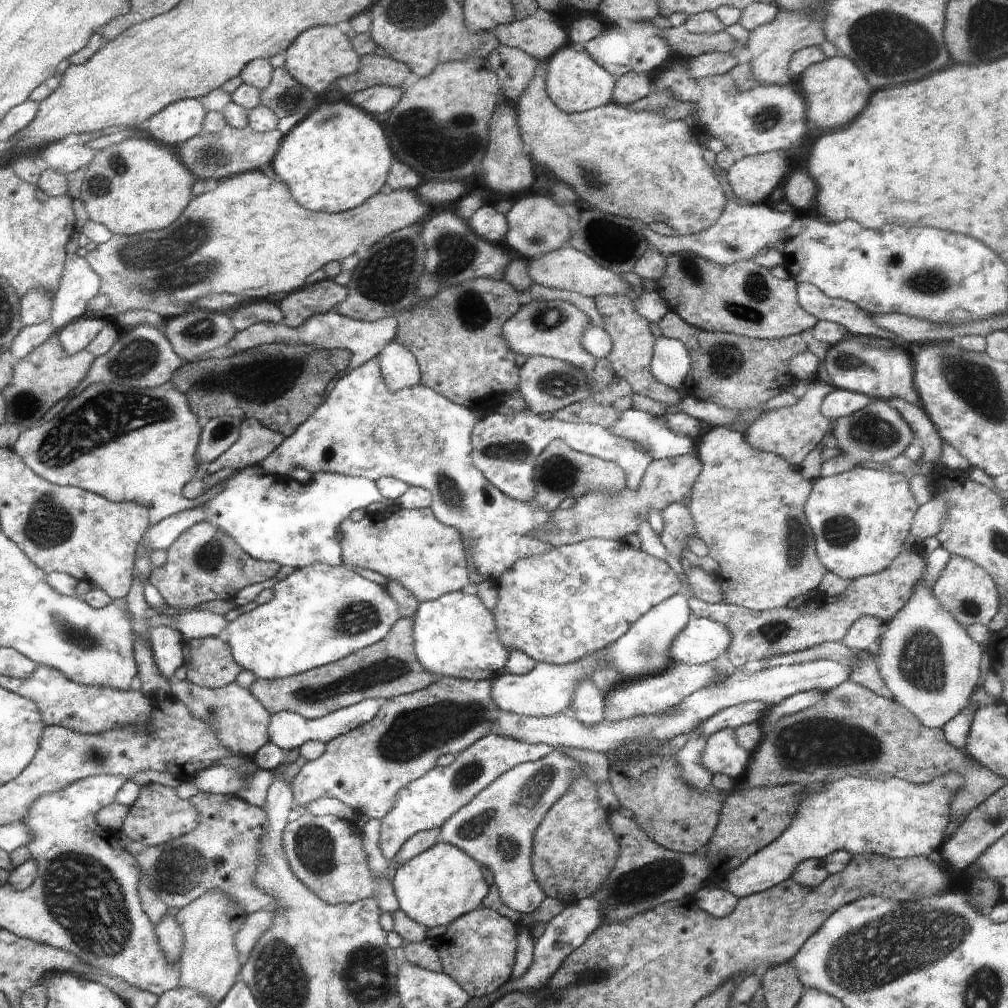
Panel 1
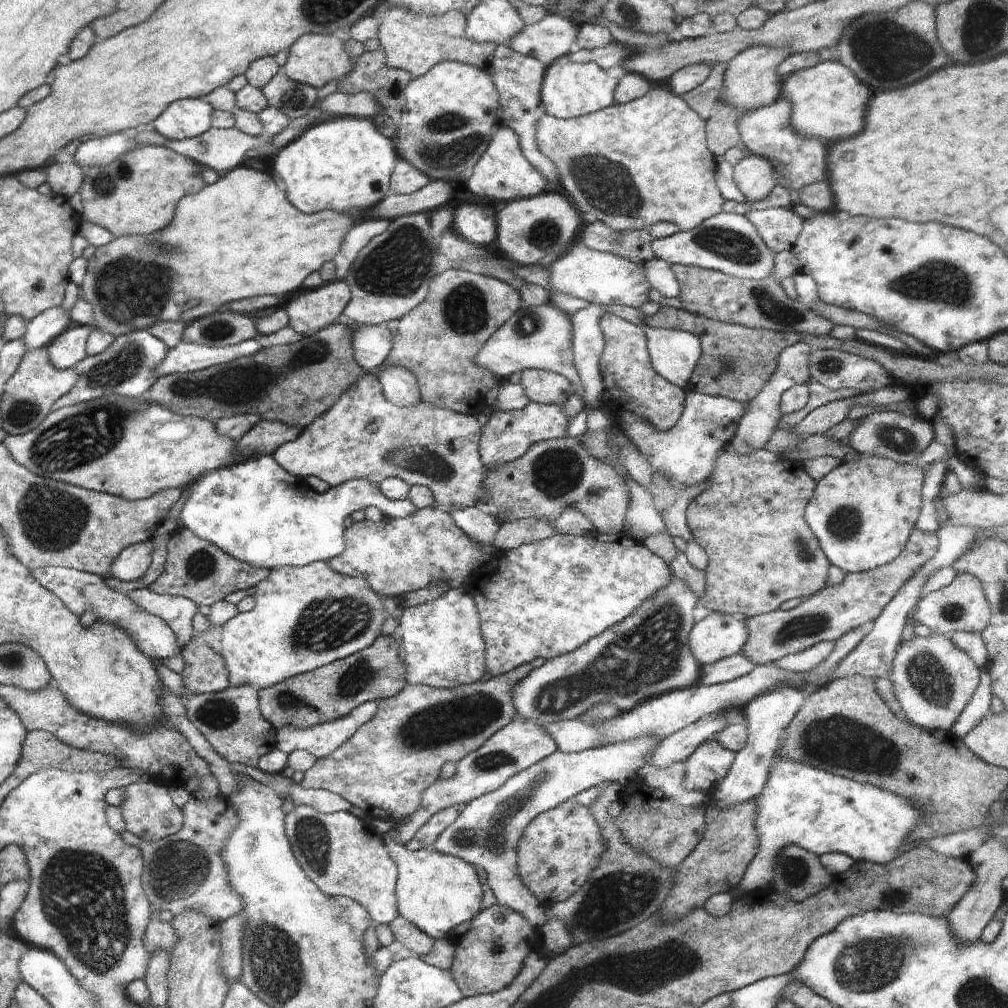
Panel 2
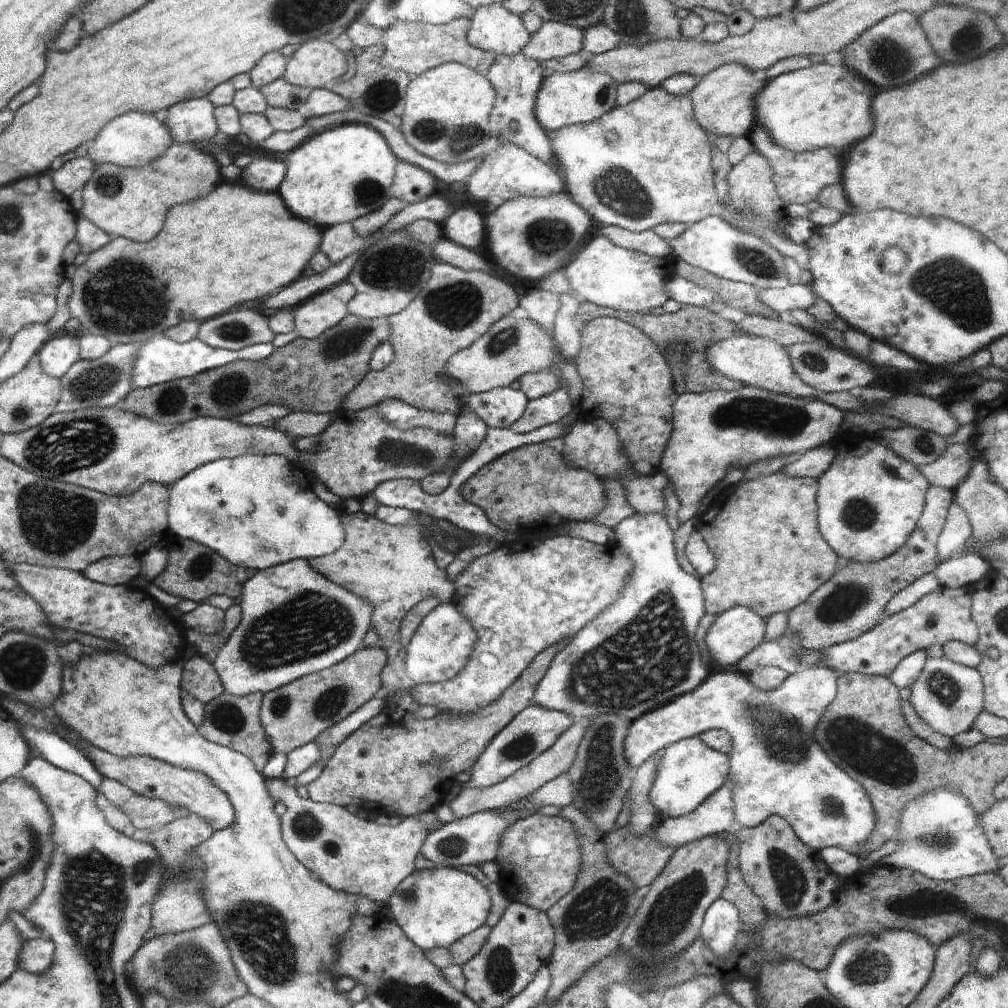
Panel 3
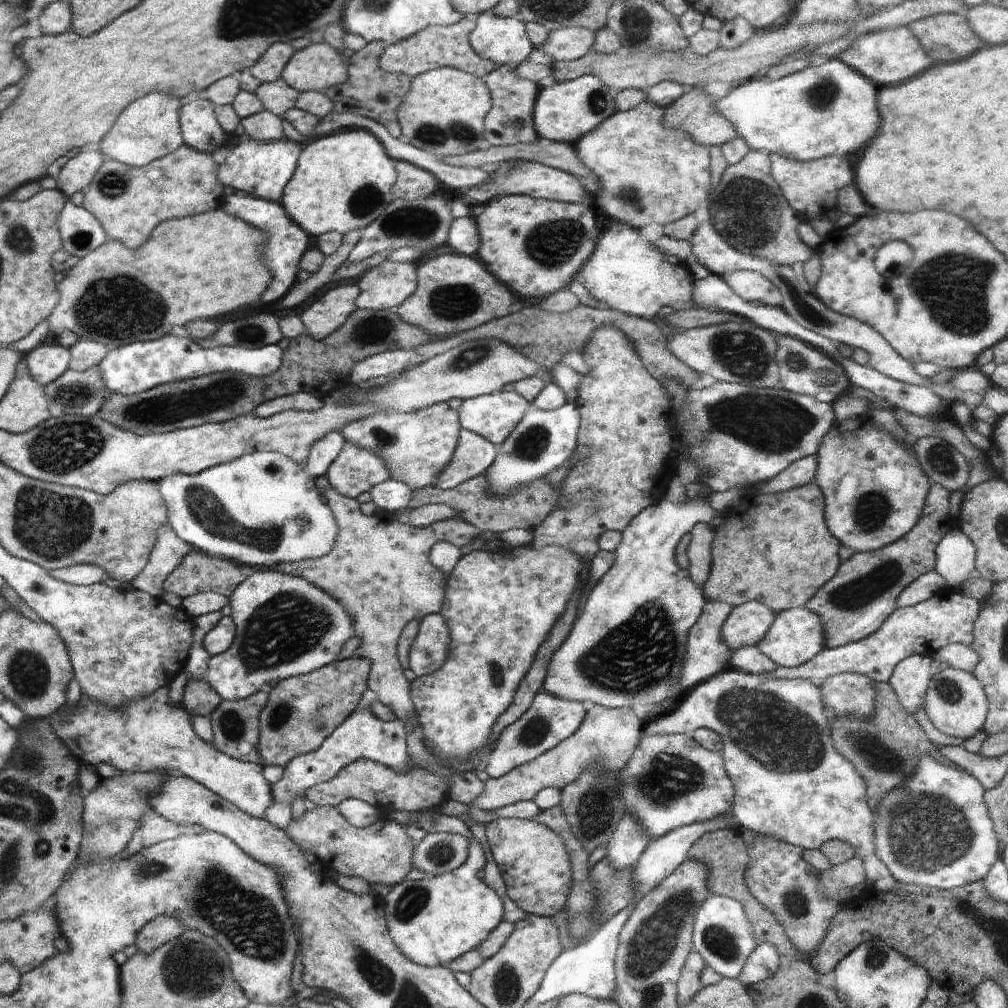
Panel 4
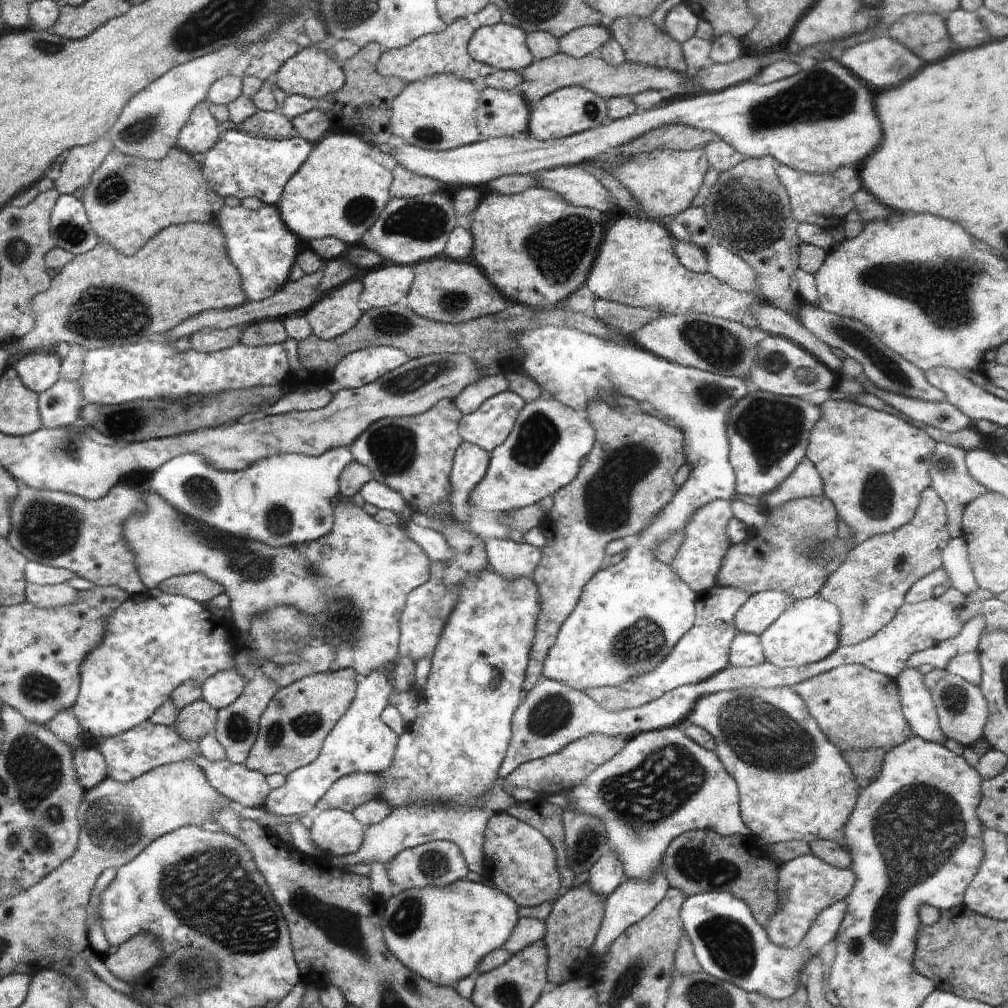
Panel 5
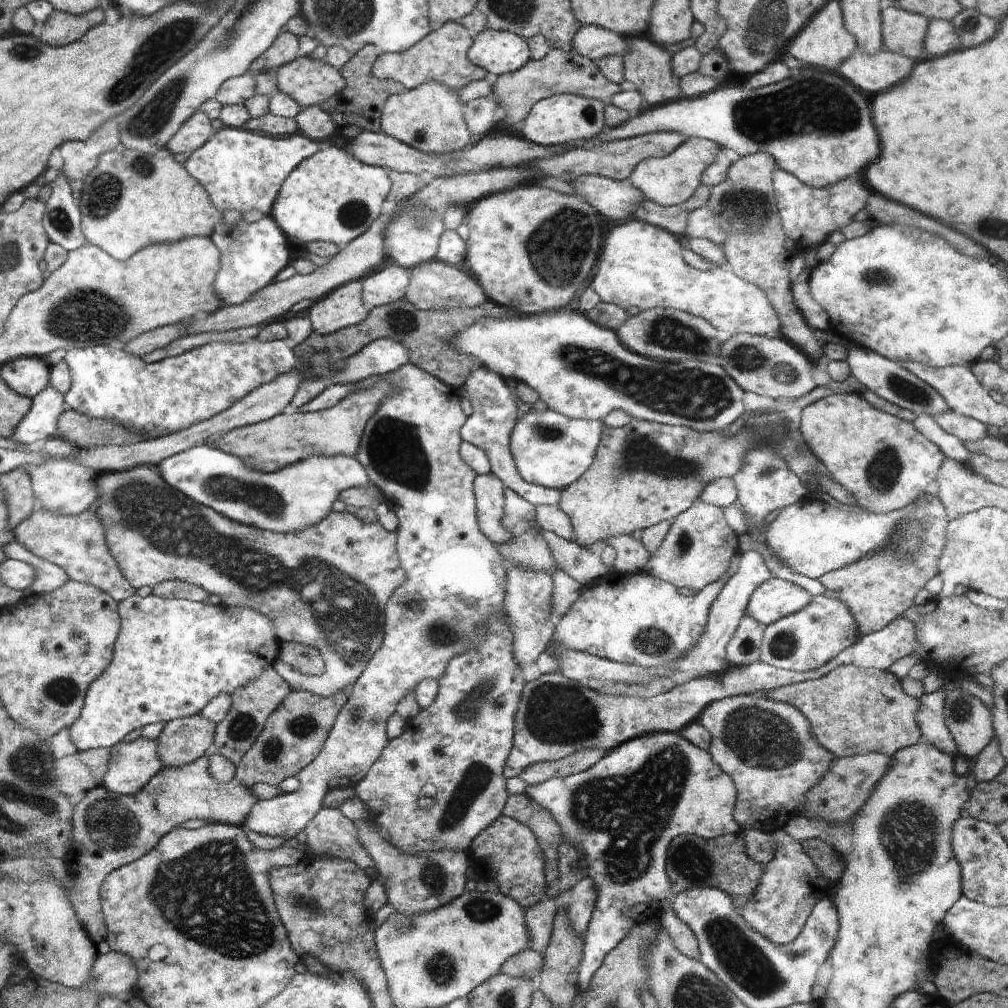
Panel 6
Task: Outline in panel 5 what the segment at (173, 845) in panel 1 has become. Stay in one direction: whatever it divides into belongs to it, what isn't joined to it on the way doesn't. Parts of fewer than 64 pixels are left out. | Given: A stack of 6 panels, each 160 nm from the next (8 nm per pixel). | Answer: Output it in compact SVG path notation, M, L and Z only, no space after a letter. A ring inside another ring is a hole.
M136 935L114 953L101 956L106 968L124 982L132 984L142 973L159 964L163 948L150 935Z

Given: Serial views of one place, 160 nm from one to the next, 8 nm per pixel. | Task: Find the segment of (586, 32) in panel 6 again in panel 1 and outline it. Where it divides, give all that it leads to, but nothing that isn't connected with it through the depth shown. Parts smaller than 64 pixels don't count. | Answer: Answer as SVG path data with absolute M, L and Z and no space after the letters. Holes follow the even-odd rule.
M540 9L522 20L514 18L509 23L498 25L492 32L500 45L519 48L541 65L559 48L569 44L568 34L556 18Z

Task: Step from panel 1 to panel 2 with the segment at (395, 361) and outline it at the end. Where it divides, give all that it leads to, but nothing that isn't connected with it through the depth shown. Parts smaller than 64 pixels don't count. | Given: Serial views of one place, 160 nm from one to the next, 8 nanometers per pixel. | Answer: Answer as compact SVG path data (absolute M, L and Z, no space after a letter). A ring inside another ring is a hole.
M388 365L382 367L377 376L390 404L409 407L422 400L417 378L411 370L403 366Z

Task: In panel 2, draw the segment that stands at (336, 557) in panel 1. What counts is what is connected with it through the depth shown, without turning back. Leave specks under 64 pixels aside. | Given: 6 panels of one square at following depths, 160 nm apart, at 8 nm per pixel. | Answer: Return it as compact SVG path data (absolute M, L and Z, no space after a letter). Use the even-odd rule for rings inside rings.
M273 455L250 458L205 472L188 487L192 488L192 493L180 511L178 526L218 545L218 548L238 560L271 570L305 567L317 561L328 562L340 556L345 551L344 520L354 510L365 510L366 507L372 506L378 508L384 516L399 519L411 515L416 509L408 499L388 498L376 483L366 479L356 479L351 484L330 487L324 494L314 492L302 477L294 476L282 468Z

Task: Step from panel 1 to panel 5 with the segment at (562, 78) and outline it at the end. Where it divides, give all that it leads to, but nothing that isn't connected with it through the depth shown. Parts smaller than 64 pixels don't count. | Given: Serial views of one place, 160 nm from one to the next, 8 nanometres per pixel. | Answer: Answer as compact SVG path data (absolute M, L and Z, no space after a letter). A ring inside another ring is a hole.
M580 85L564 87L543 96L533 104L528 133L539 141L566 138L605 124L608 116L607 99L604 97Z

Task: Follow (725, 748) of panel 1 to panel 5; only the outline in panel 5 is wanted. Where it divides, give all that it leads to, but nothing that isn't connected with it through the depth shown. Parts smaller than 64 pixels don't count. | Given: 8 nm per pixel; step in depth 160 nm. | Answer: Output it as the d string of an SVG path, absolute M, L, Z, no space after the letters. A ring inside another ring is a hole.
M680 730L638 734L608 764L601 764L577 787L559 795L544 796L544 800L556 802L562 810L572 807L602 820L608 832L608 851L614 851L619 856L627 879L649 879L657 866L662 865L663 854L672 840L689 830L709 830L722 836L752 835L740 816L737 782L718 760L715 751L704 750Z

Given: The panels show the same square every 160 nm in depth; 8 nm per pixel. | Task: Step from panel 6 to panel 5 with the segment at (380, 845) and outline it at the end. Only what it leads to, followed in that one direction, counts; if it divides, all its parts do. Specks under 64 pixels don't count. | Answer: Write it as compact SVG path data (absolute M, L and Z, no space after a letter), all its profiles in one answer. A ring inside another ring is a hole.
M430 841L414 848L409 848L397 854L385 865L388 878L392 883L399 884L404 889L426 888L426 887L445 887L460 878L466 878L468 874L468 862L465 860L461 848L453 842Z

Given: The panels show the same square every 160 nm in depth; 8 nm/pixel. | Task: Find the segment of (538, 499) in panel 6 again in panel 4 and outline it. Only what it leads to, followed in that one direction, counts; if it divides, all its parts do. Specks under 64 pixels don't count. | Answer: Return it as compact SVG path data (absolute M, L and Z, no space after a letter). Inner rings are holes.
M498 391L463 400L461 426L498 446L525 415L528 401L516 391Z

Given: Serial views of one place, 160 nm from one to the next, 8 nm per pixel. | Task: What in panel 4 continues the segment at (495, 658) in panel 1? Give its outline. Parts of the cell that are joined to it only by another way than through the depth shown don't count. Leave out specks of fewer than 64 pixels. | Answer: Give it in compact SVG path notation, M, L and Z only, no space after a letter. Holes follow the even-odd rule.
M440 613L426 615L409 651L409 668L418 677L437 671L449 656L450 628Z

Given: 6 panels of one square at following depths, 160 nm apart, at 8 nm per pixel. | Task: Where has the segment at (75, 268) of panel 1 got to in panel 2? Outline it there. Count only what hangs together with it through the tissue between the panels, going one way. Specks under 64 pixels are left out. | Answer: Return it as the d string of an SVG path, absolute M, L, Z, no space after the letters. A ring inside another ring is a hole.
M64 307L51 308L30 319L22 337L27 350L48 346L54 338L68 328L70 322L72 322L70 311Z

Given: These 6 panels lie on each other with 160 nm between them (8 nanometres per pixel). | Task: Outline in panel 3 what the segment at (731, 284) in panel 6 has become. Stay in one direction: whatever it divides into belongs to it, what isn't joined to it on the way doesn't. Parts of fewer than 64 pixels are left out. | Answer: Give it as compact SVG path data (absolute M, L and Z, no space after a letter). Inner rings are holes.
M597 234L564 268L564 274L574 294L580 294L592 304L619 311L650 313L669 298L663 276L663 259L616 246Z

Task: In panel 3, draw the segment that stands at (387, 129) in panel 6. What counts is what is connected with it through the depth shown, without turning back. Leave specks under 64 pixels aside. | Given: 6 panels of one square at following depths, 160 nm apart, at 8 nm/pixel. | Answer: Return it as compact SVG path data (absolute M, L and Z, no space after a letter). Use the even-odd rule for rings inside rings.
M444 63L408 84L401 133L414 150L438 162L480 161L491 138L489 114L494 103L495 90L485 75L460 63Z

